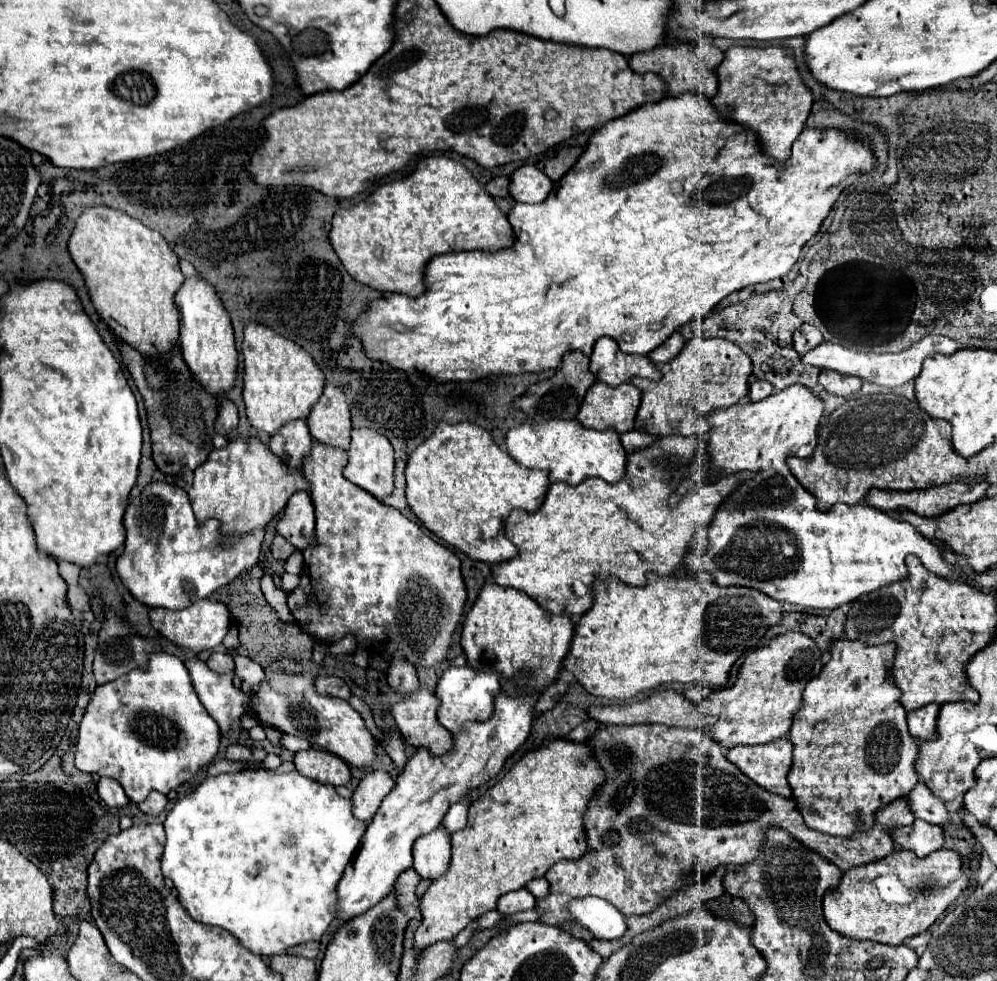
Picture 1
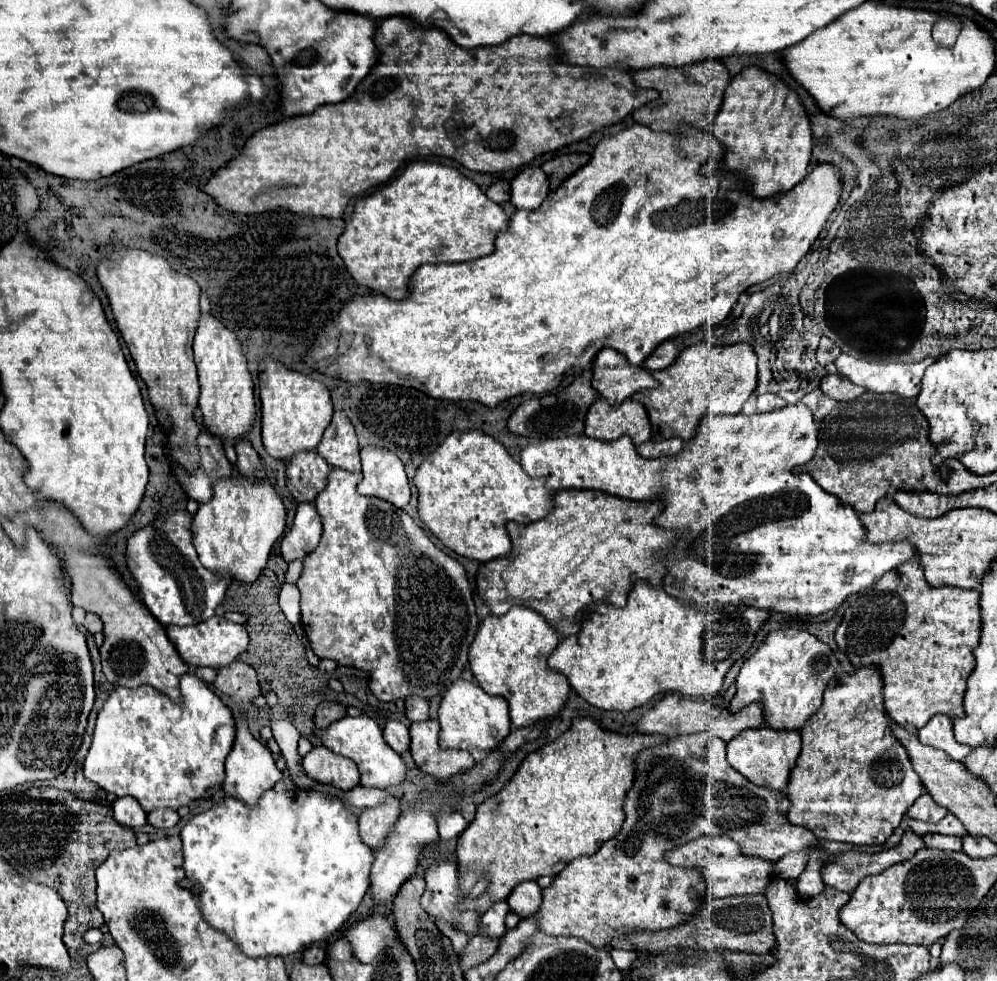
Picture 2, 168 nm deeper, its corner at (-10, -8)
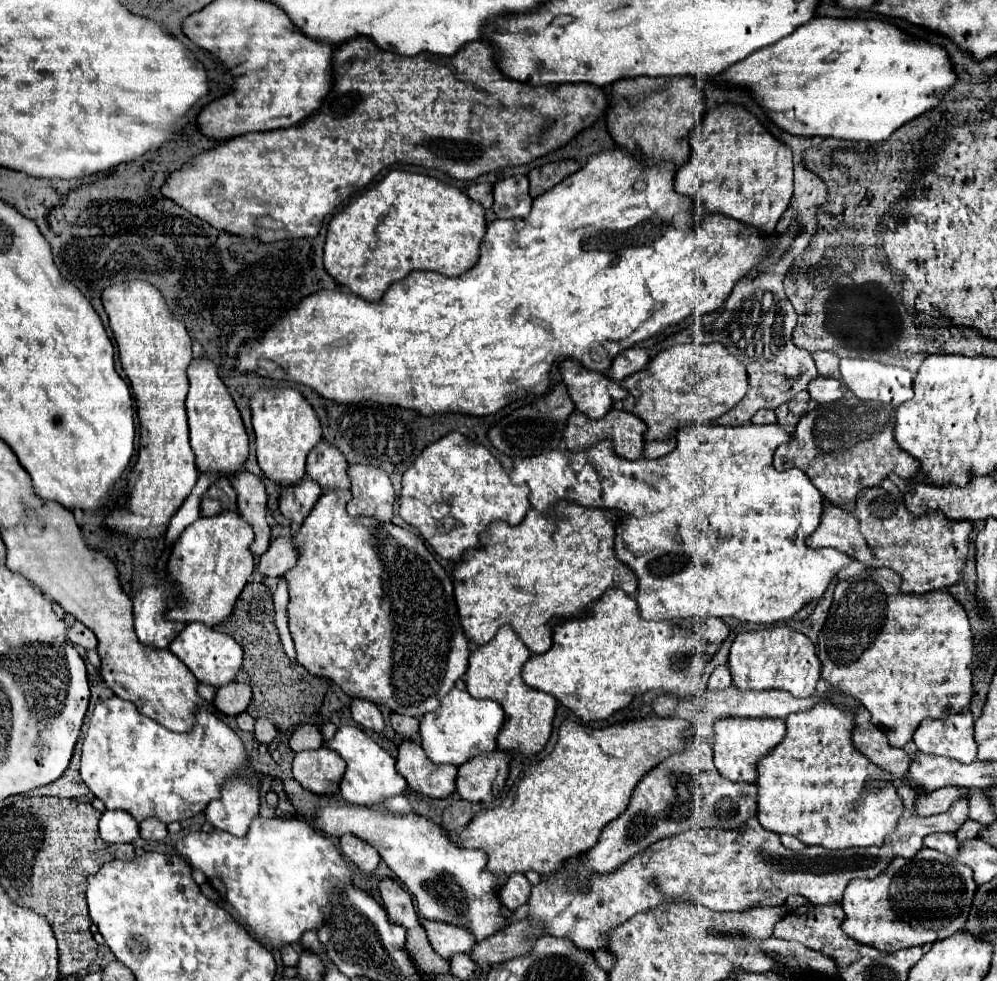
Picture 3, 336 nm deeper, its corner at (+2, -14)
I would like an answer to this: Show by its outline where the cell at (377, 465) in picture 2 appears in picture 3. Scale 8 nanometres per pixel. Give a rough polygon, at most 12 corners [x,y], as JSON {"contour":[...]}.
{"contour":[[349,467],[351,517],[391,521],[395,491],[383,469]]}

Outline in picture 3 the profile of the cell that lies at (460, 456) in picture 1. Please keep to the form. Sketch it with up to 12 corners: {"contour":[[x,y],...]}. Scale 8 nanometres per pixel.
{"contour":[[457,431],[403,473],[399,515],[443,559],[519,525],[529,487]]}

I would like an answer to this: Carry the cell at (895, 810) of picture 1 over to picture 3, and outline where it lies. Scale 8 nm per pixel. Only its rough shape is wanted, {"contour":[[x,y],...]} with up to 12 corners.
{"contour":[[941,787],[919,795],[917,815],[945,813],[965,787]]}

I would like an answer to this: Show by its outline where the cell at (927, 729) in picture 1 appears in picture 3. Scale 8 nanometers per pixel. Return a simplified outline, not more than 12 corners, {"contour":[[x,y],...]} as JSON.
{"contour":[[973,715],[925,719],[921,753],[973,763]]}

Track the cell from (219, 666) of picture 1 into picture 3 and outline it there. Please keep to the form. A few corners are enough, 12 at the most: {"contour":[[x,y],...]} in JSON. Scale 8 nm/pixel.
{"contour":[[237,681],[219,687],[217,711],[233,717],[251,703],[251,687]]}

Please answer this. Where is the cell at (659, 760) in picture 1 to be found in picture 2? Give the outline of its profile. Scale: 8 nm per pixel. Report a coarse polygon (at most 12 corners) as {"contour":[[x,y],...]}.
{"contour":[[725,741],[643,749],[621,831],[543,889],[537,929],[609,949],[687,923],[703,869],[665,853],[729,835],[751,857],[829,853]]}

